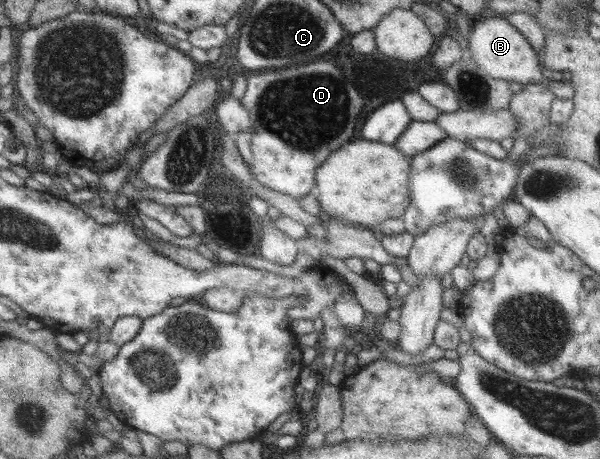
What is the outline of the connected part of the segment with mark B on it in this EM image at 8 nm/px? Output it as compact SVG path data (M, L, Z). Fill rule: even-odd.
M493 17L484 22L472 21L468 41L464 41L466 54L477 62L489 76L493 78L519 82L527 85L547 80L541 72L543 66L540 54L533 51L529 41L506 18Z

